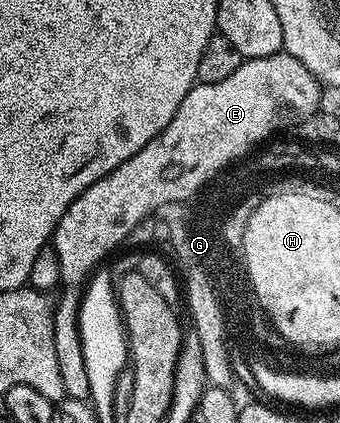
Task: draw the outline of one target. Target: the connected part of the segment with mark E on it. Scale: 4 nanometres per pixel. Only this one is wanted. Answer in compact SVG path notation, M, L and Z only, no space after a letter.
M280 51L269 55L268 57L248 57L240 60L237 71L233 71L233 75L221 79L221 83L197 83L185 95L185 99L181 99L181 107L177 107L177 115L173 115L173 119L169 119L169 123L158 135L149 143L145 143L145 147L141 147L141 151L137 151L137 155L133 155L129 159L125 159L125 163L121 163L121 167L117 167L113 171L109 171L109 175L105 175L101 179L97 179L97 183L93 183L83 192L80 197L73 199L73 203L65 211L65 215L61 215L61 219L55 228L53 238L53 252L57 257L57 263L61 267L61 285L63 294L60 295L58 304L55 305L55 326L53 327L53 343L57 351L57 371L61 373L61 383L65 383L65 394L72 401L87 401L90 395L89 378L85 375L85 360L82 355L81 335L79 334L79 303L84 293L85 278L100 264L98 262L102 257L107 257L115 248L122 246L126 237L133 231L136 222L142 222L145 215L143 213L152 213L158 210L159 205L170 201L171 195L181 195L182 192L188 192L189 187L202 182L203 177L208 176L212 171L218 168L223 161L231 161L231 157L235 157L235 153L243 153L243 149L247 149L247 145L251 145L251 141L259 141L259 137L271 133L271 129L287 125L287 121L292 121L294 125L301 121L311 118L320 112L319 107L319 89L321 90L321 82L316 79L313 74L307 70L305 63L301 63L297 59L293 59L293 55L289 55L286 51Z

